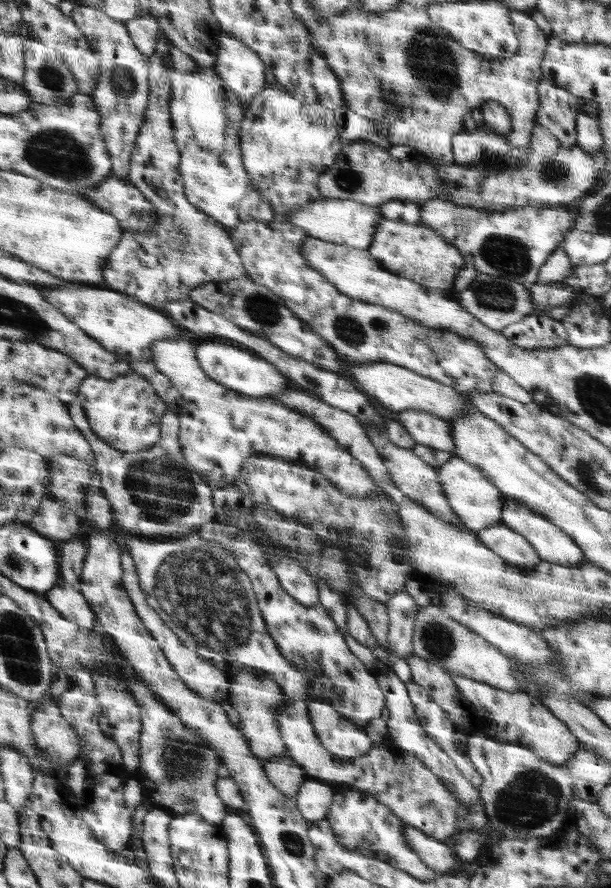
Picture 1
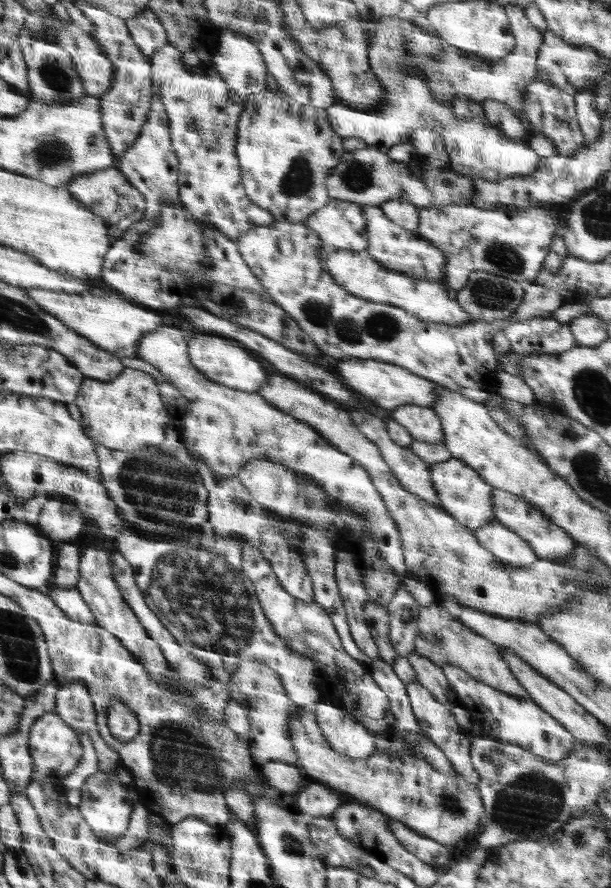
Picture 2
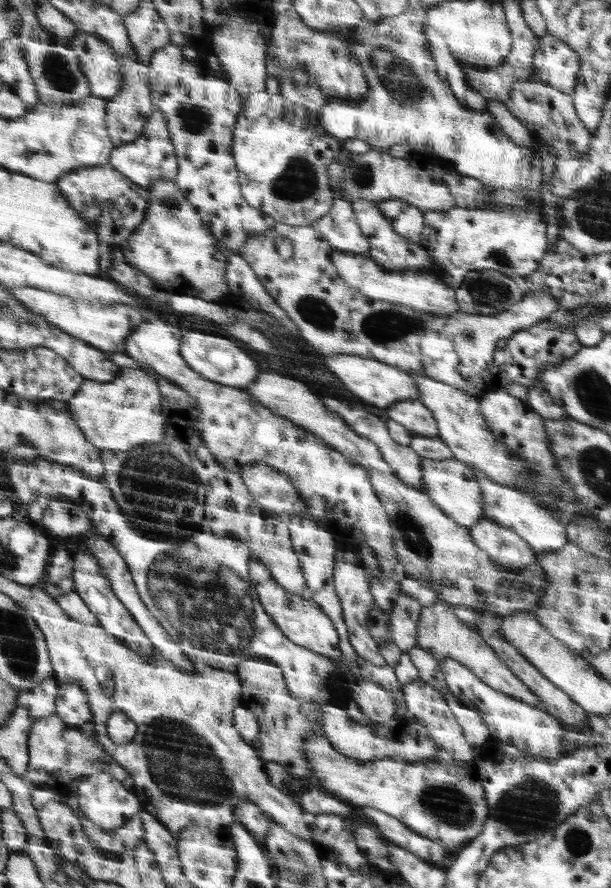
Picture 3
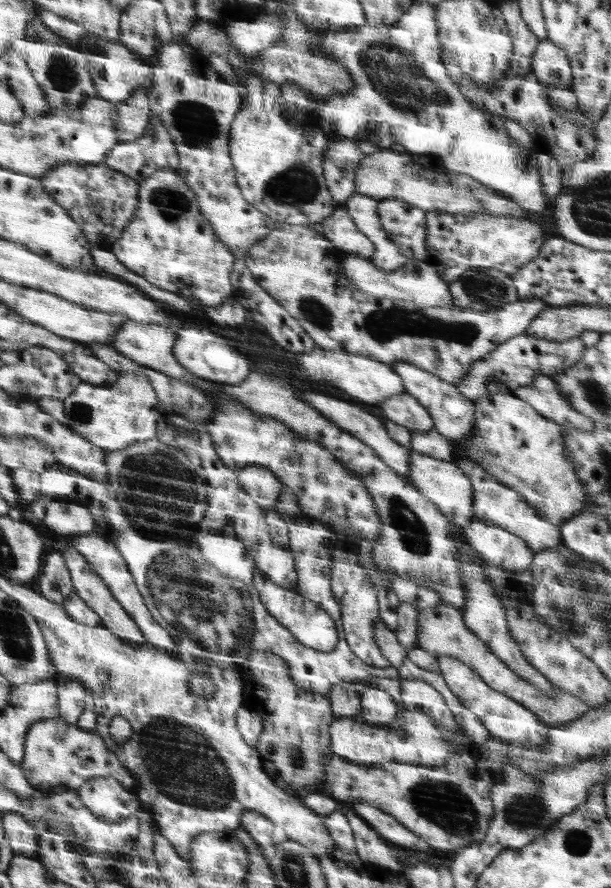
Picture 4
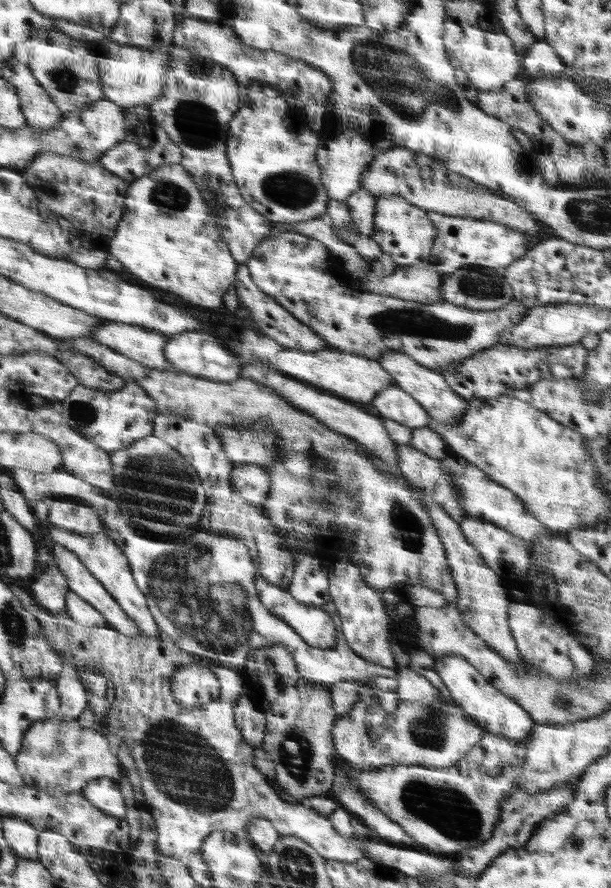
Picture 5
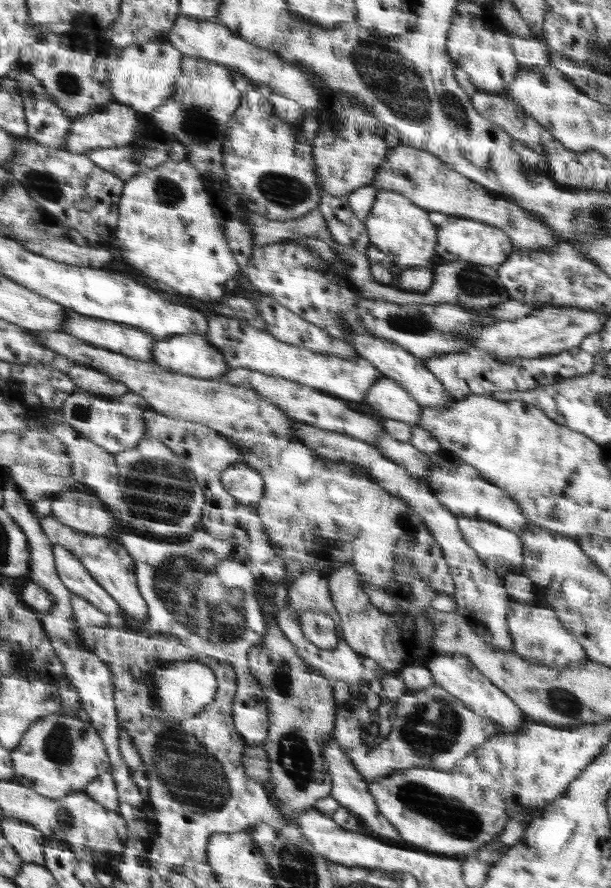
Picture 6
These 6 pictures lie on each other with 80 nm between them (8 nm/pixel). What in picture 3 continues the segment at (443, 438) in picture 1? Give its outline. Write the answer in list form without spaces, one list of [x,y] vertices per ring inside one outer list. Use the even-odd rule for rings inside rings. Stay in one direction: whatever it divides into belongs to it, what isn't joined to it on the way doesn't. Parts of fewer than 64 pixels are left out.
[[[418,399],[403,400],[387,408],[388,416],[406,427],[412,434],[438,437],[437,421],[429,407]]]

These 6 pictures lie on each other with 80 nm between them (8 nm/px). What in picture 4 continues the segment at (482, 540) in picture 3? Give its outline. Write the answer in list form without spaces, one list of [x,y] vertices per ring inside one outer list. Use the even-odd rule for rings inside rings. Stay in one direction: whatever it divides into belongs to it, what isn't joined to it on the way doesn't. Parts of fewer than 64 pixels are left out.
[[[477,519],[462,527],[462,533],[465,542],[488,565],[498,566],[515,575],[529,570],[533,563],[535,553],[529,543],[496,523]]]

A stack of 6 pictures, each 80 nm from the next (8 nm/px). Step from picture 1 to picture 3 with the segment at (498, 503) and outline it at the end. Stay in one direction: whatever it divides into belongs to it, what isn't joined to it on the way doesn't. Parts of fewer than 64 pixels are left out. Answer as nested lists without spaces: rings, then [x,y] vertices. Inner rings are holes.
[[[421,457],[421,471],[424,492],[440,507],[446,515],[462,527],[470,528],[485,518],[485,492],[473,473],[473,467],[454,458],[448,460],[430,460]]]

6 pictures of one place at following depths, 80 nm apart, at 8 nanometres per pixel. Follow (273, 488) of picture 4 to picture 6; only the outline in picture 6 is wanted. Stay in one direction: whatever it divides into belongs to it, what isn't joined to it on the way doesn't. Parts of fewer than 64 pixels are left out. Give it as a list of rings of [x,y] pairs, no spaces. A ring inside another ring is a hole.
[[[244,462],[227,466],[220,473],[219,481],[224,490],[230,492],[240,504],[258,502],[262,498],[262,492],[265,492],[266,484],[260,471]]]

